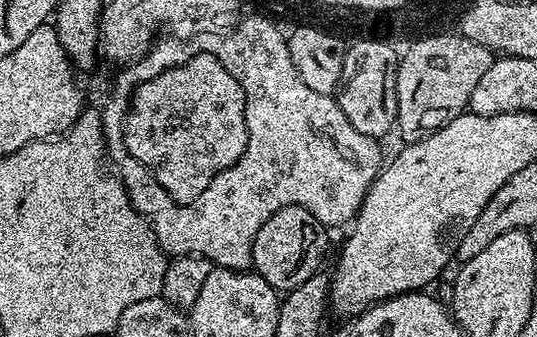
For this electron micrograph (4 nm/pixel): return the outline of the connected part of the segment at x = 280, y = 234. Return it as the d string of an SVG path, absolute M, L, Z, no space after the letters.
M289 206L280 208L256 232L256 240L252 244L252 270L264 281L279 292L295 290L304 280L323 269L322 261L326 258L327 227L308 212L308 208Z

